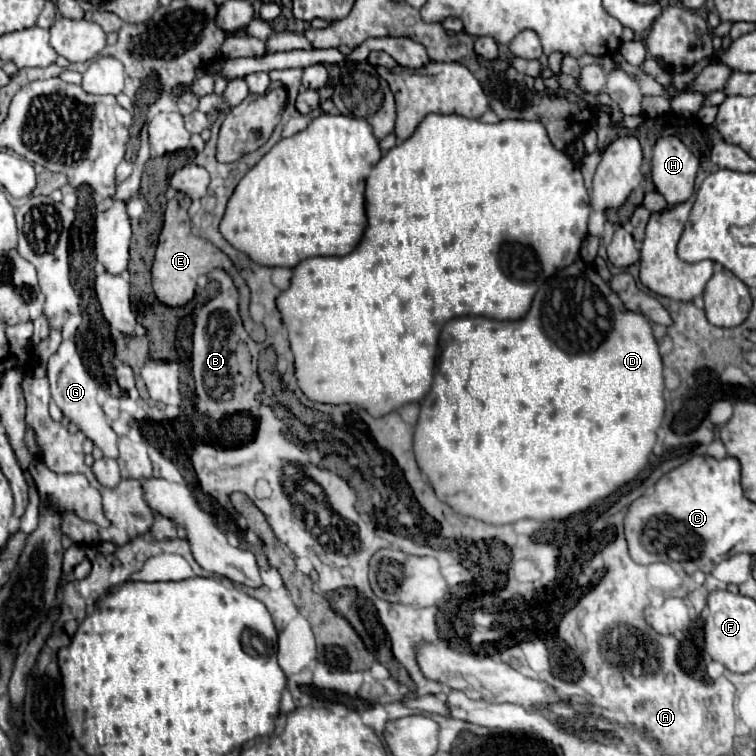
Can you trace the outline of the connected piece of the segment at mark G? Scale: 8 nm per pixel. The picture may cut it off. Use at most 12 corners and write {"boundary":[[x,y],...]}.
{"boundary":[[75,344],[49,358],[51,396],[101,452],[117,434],[97,402],[97,382]]}

